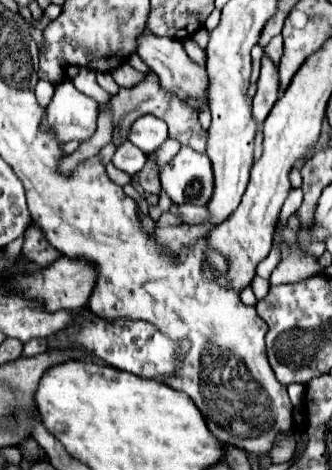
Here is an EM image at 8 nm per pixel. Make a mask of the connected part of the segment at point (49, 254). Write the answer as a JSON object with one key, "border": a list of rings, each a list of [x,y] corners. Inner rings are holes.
{"border":[[[28,227],[28,231],[24,233],[24,245],[22,245],[22,255],[28,261],[34,261],[40,267],[46,267],[48,263],[56,261],[60,257],[60,253],[40,235],[38,227]]]}

